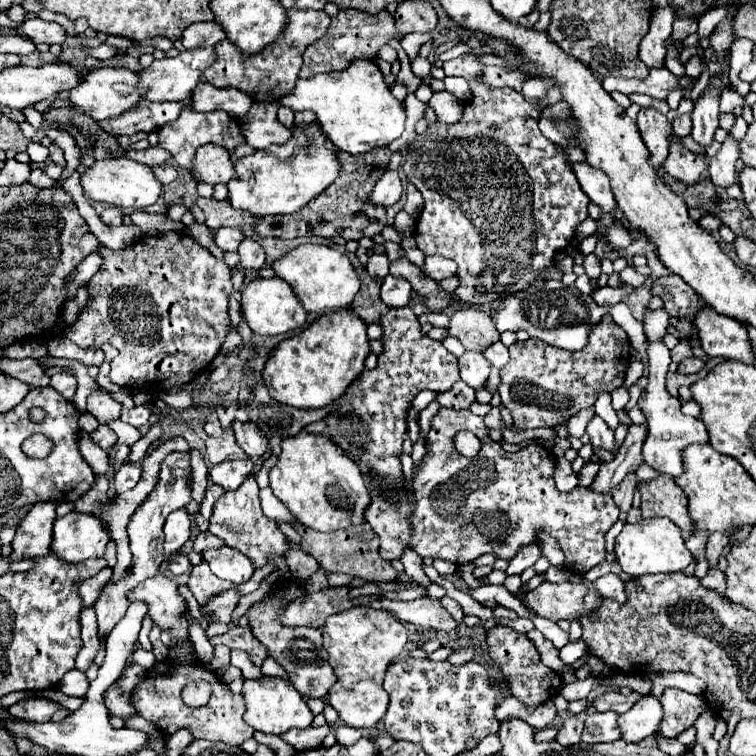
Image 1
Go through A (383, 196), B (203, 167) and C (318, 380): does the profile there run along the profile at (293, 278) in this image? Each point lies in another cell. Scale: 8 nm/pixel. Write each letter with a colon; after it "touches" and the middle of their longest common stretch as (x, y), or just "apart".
A: apart
B: apart
C: touches (335, 310)

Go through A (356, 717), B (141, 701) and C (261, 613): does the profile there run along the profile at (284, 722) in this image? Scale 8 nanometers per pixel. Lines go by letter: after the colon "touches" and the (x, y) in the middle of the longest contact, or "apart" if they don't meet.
A: apart
B: touches (244, 713)
C: touches (296, 689)

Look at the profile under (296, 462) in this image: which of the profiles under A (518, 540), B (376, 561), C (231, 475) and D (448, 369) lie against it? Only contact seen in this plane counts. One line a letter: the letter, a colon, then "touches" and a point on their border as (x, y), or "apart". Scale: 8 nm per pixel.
A: touches (369, 496)
B: touches (327, 532)
C: apart
D: touches (343, 452)

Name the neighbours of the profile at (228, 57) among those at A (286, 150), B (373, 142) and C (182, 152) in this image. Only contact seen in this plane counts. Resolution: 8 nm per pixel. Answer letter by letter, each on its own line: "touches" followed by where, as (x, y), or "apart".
A: apart
B: touches (289, 91)
C: apart

